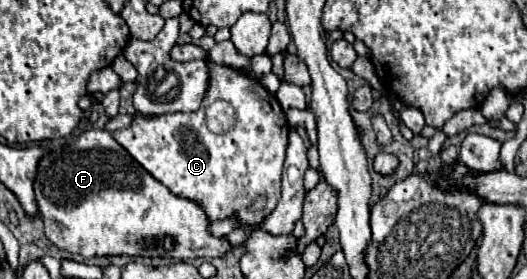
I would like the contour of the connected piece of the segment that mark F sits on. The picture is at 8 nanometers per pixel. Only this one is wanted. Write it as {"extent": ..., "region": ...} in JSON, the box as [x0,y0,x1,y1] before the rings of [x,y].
{"extent":[36,130,232,260],"region":[[[88,130],[76,142],[54,148],[40,160],[36,180],[36,202],[44,220],[48,240],[72,254],[82,256],[162,256],[172,260],[218,258],[232,250],[226,238],[210,234],[210,218],[194,200],[172,194],[152,174],[148,174],[108,130]]]}

